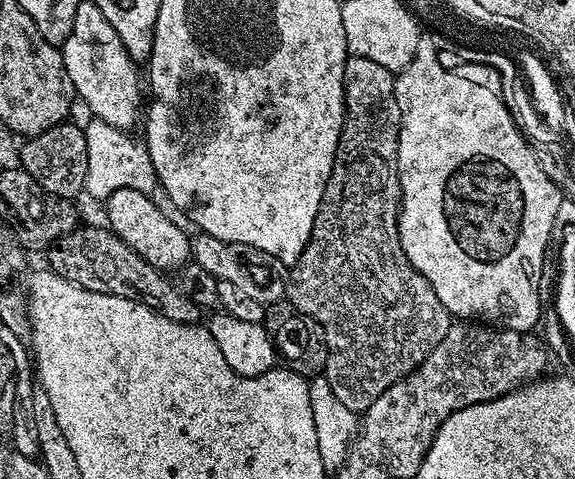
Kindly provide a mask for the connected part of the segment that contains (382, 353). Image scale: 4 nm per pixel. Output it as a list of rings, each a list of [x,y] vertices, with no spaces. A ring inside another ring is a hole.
[[[348,56],[345,63],[345,115],[333,171],[330,179],[327,180],[325,195],[317,211],[311,238],[305,251],[299,256],[297,268],[294,270],[296,271],[295,278],[286,282],[285,297],[287,301],[291,300],[290,308],[296,313],[303,314],[304,317],[312,317],[323,328],[323,338],[327,341],[327,368],[325,370],[327,382],[333,395],[337,395],[337,399],[341,399],[341,403],[345,403],[345,407],[349,407],[349,411],[356,415],[362,415],[374,403],[377,395],[381,395],[386,389],[402,381],[408,373],[412,373],[431,354],[433,347],[437,347],[437,343],[445,339],[445,331],[449,331],[449,327],[453,324],[451,312],[447,310],[445,303],[441,303],[441,299],[437,299],[437,291],[433,291],[429,279],[425,279],[425,275],[416,271],[401,247],[399,207],[403,204],[403,196],[399,178],[399,132],[403,120],[401,119],[401,107],[397,103],[395,94],[395,78],[396,74],[392,70],[381,67],[381,63],[373,63],[373,59]]]

